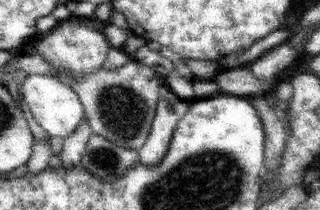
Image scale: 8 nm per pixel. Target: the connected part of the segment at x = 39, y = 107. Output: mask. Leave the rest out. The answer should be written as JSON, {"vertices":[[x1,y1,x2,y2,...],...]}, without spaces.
{"vertices":[[27,75,21,86,21,93,33,118,50,138,55,138,55,136,69,137,78,128,79,122,82,121,84,108,79,95,71,87,67,87,52,76]]}

